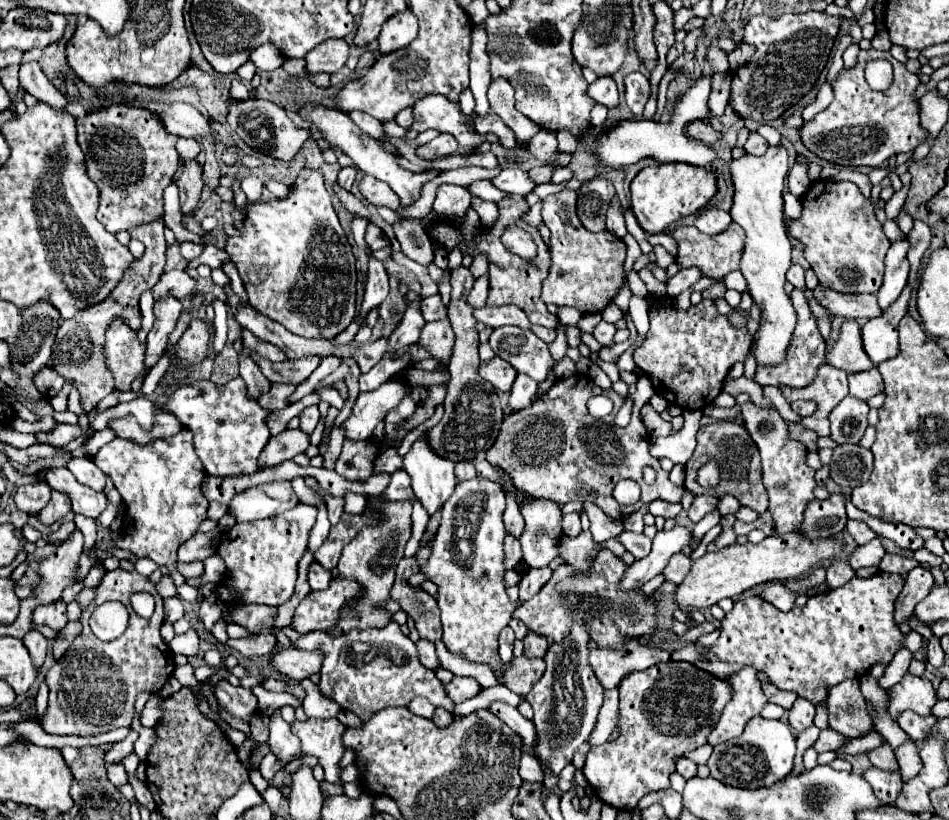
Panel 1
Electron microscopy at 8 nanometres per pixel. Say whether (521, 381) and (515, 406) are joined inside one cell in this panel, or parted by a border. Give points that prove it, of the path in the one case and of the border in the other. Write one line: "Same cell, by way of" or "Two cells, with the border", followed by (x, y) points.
Same cell, by way of (518, 394)

